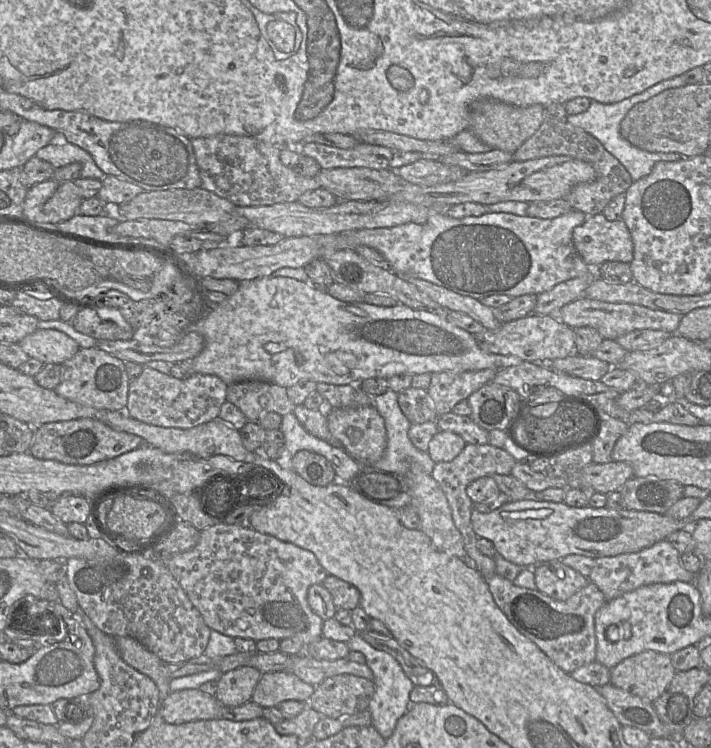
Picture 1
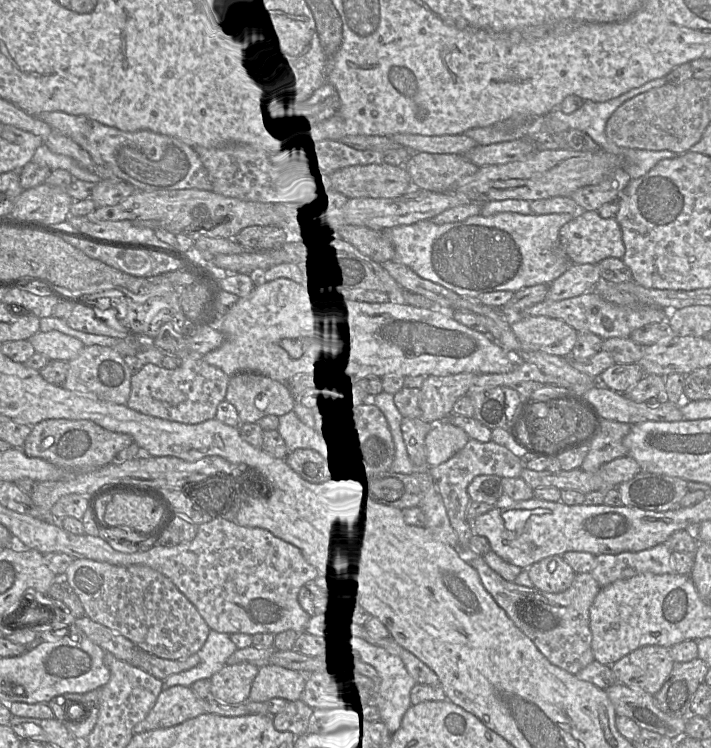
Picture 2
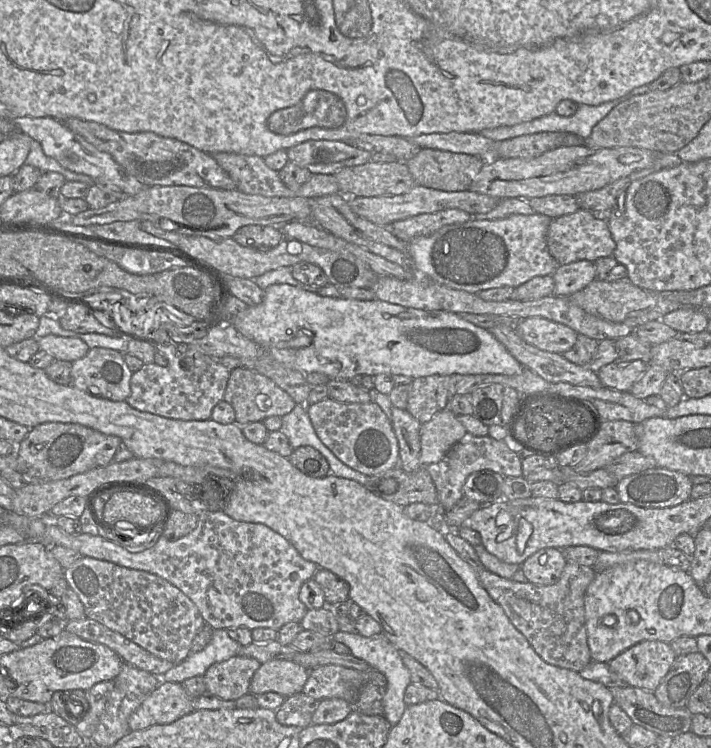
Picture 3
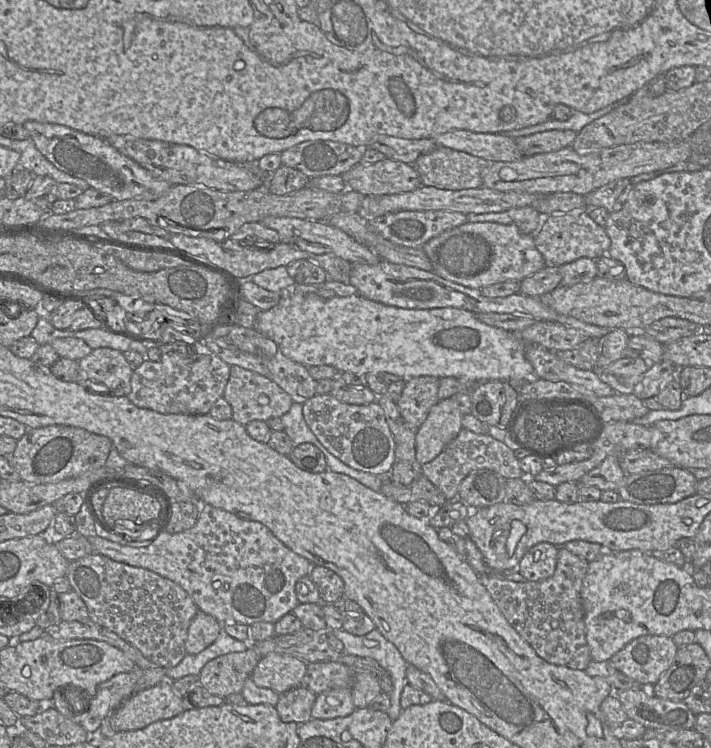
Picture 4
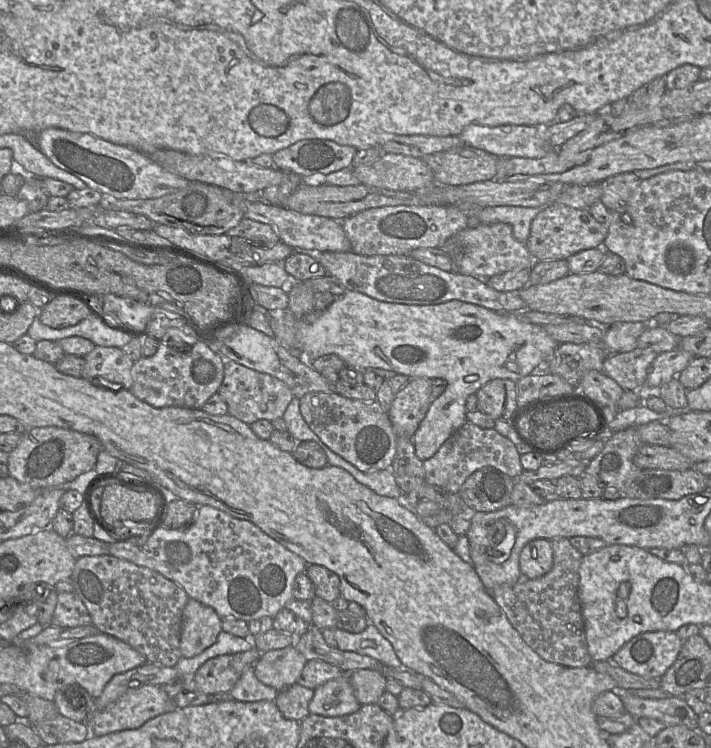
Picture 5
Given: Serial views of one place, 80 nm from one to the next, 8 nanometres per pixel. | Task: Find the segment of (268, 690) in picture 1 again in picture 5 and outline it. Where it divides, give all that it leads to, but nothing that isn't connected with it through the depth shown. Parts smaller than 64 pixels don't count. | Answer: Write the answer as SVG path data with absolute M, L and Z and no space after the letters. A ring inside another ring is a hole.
M294 645L261 653L254 663L256 678L281 691L298 682L307 659Z

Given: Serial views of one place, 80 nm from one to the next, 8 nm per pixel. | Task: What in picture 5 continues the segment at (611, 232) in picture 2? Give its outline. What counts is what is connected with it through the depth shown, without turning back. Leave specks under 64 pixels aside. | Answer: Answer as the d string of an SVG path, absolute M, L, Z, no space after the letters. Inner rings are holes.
M551 204L541 208L533 219L526 246L534 261L567 260L580 251L601 248L607 228L596 221L588 209Z

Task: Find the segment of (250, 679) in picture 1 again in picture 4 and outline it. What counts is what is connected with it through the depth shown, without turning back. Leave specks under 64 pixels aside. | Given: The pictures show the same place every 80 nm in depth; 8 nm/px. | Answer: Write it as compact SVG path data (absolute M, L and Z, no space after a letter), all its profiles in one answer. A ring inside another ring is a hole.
M249 647L243 652L232 652L210 660L198 675L199 684L210 694L226 698L232 694L241 694L245 681L251 676L261 656L255 648Z

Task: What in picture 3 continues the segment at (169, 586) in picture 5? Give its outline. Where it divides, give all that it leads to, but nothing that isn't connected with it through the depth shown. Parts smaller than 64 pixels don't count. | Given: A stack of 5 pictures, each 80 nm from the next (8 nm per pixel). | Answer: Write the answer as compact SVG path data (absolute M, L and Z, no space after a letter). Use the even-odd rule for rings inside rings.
M82 557L64 571L64 577L82 602L87 618L173 664L189 656L194 637L206 624L198 607L187 595L167 580L146 571Z

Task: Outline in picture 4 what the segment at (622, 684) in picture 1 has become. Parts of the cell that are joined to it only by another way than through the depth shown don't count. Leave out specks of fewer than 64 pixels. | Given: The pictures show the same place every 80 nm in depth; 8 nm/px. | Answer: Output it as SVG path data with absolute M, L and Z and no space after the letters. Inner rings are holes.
M644 635L629 642L609 661L612 665L634 680L638 687L652 687L671 666L678 651L672 637Z

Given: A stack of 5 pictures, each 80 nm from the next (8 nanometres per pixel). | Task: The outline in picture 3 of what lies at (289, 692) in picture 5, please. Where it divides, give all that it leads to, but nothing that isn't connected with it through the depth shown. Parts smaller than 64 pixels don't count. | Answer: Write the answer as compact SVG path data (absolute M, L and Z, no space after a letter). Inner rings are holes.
M304 692L286 697L283 704L275 711L276 719L285 726L305 728L312 724L312 716L319 702Z

